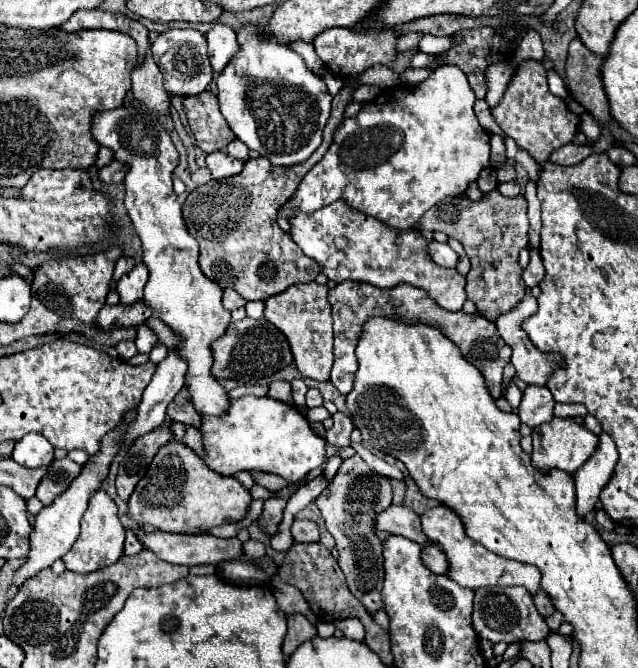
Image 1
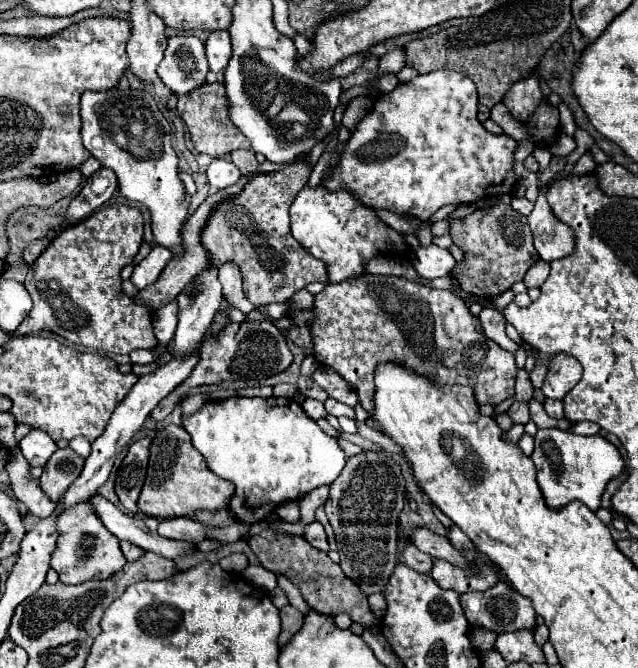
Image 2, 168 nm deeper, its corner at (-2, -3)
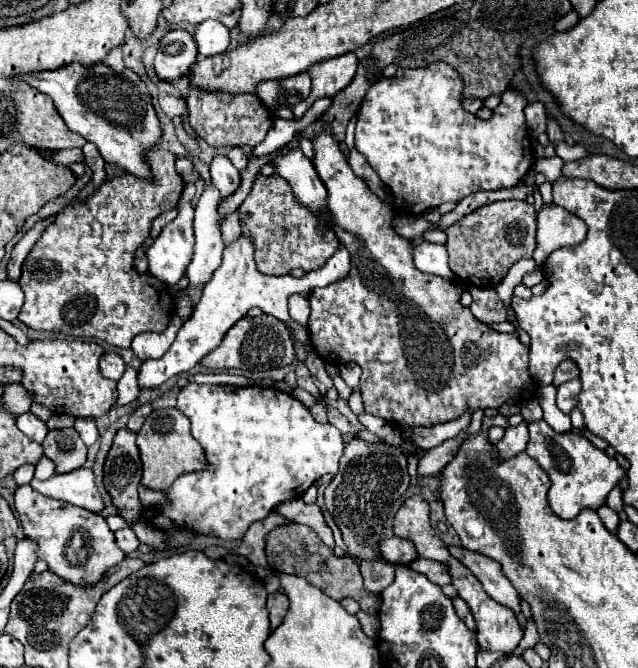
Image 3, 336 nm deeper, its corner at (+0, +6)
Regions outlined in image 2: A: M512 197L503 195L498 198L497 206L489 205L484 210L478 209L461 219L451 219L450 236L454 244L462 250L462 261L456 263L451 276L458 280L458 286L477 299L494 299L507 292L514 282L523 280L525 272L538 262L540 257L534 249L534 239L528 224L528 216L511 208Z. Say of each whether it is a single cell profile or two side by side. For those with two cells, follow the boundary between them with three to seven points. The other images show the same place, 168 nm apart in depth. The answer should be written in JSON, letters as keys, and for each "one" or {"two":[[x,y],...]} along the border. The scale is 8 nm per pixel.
{"A":"one"}

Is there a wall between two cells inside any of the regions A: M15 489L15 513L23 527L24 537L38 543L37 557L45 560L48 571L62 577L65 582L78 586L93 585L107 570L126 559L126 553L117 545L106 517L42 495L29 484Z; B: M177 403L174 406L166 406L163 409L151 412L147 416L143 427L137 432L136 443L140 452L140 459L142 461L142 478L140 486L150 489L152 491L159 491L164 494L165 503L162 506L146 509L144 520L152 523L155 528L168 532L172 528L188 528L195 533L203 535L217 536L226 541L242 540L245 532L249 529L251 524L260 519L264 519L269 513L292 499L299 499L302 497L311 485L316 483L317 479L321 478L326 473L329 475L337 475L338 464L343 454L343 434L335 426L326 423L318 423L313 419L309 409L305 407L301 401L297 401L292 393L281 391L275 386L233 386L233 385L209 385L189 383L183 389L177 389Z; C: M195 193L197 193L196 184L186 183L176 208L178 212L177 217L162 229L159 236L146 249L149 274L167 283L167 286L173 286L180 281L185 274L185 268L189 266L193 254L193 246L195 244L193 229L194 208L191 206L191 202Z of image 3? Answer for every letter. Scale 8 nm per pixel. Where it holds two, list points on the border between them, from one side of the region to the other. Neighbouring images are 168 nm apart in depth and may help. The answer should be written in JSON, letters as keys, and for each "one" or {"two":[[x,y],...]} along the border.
{"A":"one","B":{"two":[[174,407],[189,421],[190,432],[204,452],[207,467],[182,474],[162,492]]},"C":"one"}

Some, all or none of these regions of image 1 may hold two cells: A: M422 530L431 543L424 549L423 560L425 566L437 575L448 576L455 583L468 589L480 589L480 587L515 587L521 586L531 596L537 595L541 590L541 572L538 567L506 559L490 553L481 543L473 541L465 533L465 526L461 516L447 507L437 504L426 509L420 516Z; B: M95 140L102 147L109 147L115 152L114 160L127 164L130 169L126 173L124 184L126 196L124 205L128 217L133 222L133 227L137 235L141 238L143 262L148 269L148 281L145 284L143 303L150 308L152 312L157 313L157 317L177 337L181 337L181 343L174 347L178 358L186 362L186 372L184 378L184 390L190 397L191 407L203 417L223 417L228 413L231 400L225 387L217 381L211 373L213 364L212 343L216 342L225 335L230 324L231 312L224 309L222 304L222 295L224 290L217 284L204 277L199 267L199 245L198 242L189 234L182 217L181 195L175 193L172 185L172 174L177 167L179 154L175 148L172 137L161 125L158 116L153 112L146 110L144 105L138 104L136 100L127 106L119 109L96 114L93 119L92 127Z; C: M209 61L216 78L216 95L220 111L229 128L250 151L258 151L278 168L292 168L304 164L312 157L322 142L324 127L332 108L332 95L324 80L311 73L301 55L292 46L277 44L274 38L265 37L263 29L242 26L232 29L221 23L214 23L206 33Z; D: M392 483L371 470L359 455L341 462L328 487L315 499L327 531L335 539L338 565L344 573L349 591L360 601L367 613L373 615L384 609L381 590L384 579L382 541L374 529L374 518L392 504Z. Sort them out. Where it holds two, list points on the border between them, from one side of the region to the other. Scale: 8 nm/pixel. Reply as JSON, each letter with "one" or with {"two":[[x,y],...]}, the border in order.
{"A":{"two":[[431,543],[434,542],[446,555],[449,565],[448,575]]},"B":"one","C":{"two":[[236,30],[236,39],[239,42],[240,48],[222,70],[215,75]]},"D":"one"}

